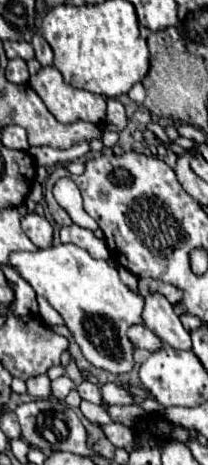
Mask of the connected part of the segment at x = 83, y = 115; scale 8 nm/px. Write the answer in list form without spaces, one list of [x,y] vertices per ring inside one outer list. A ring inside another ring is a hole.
[[[54,66],[42,68],[30,78],[30,86],[42,98],[46,108],[60,122],[92,122],[96,126],[104,124],[106,118],[106,98],[78,90],[64,82],[62,74]]]

